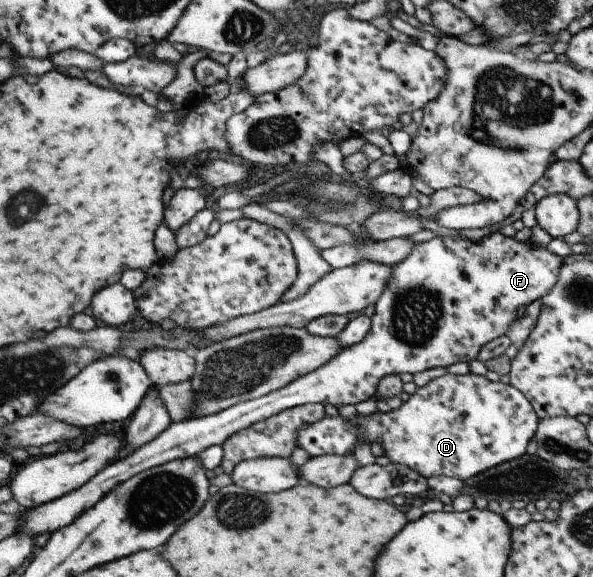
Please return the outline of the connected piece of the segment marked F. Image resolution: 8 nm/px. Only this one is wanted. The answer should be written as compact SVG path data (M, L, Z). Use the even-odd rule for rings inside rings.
M501 232L485 236L477 242L467 234L457 237L438 236L426 242L418 242L409 258L405 258L401 264L394 264L393 276L387 283L383 296L376 304L371 330L363 342L345 348L340 356L333 358L329 364L294 380L283 390L276 390L263 398L236 404L217 414L171 423L171 426L168 426L167 430L159 434L155 440L147 442L139 450L135 450L127 457L121 457L107 468L103 468L83 488L66 494L58 501L26 509L26 514L21 516L21 526L19 526L17 534L40 536L47 533L52 535L57 530L73 524L76 518L93 508L119 484L127 482L129 478L137 476L140 472L177 459L197 456L213 445L223 445L231 435L253 426L255 422L275 416L283 410L307 403L331 404L335 408L347 404L354 405L375 398L379 385L386 376L403 372L414 375L431 369L447 368L457 362L469 364L478 358L479 353L489 342L509 333L511 324L515 322L515 318L518 318L519 308L528 307L532 302L543 299L555 288L563 264L563 258L553 254L551 250L547 250L547 247L539 248L529 241L517 242L515 238L507 237Z

